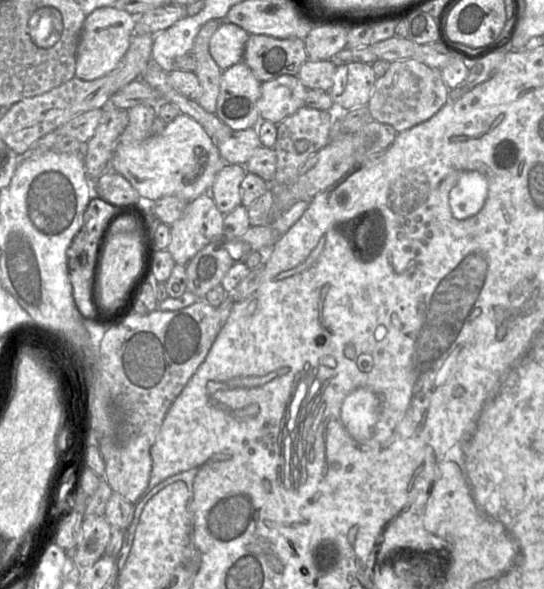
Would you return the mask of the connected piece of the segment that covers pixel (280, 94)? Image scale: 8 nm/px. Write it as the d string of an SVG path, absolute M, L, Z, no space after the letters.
M282 75L262 82L257 101L260 120L279 124L303 106L306 90L295 75Z

